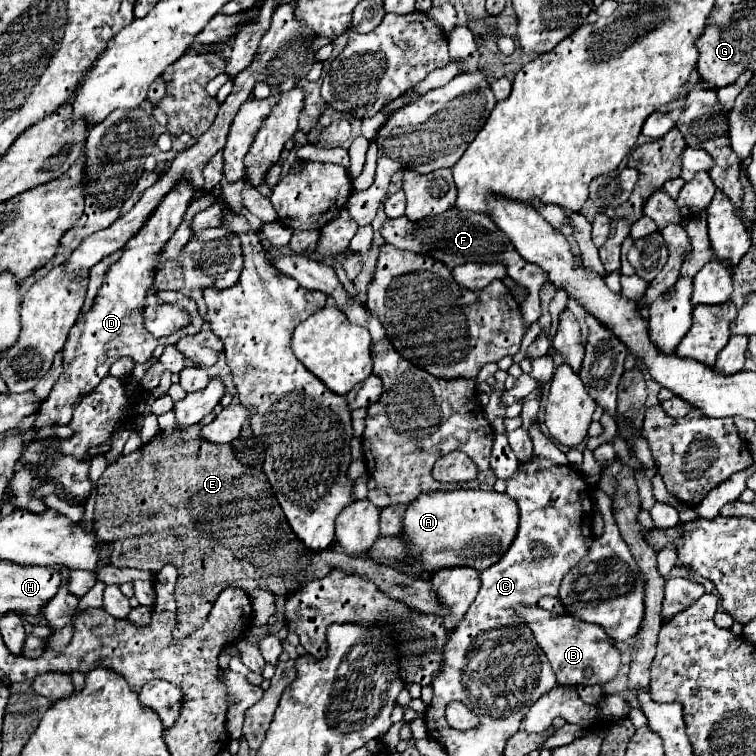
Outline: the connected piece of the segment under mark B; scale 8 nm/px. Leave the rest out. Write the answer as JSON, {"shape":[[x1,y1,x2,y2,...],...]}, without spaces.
{"shape":[[532,606,532,608,520,608,520,616,528,622,530,630,536,636,536,642,544,650,544,654,550,660,550,666,558,678,558,684,568,686,594,686,594,684,608,684,618,674,618,668,622,664,622,652,614,646,614,642,608,638,604,630,600,630,598,624,588,624,576,616,570,614,554,614,544,608]]}

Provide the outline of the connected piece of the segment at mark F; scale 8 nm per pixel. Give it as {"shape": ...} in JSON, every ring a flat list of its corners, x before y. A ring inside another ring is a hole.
{"shape":[[454,206,454,208,446,210,444,214,424,218,424,220,418,220,418,222,412,222,406,216,400,216,400,218,394,218,394,220,388,218,382,224,382,236,388,244,392,244,400,250,430,256,430,258,446,264,448,268,454,268,458,264,466,264,466,262,502,264,506,268,508,276,514,278,516,282,524,284,530,290,530,294,538,294,540,284,548,280,548,272,544,272,538,264,526,262,516,252,516,248,512,246,508,236,488,216,484,216,480,212,460,210,460,208]]}

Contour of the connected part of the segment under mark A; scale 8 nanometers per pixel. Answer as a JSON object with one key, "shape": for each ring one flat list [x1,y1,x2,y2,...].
{"shape":[[436,490,420,494,404,512,402,538,406,546,406,564,418,564,436,572,444,566,470,566,484,570,500,560,516,534,516,502,508,494,484,490]]}

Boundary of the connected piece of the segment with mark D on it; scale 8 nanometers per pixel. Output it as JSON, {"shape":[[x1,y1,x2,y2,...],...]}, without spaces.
{"shape":[[182,178,162,198,156,210,146,218,144,226,124,244,122,256,108,268,104,276,104,284,96,294,92,310,82,318,78,318,64,344,64,372,58,378,46,402,42,402,38,410,34,426,40,432,36,438,50,438,54,436,52,424,70,422,72,408,76,406,76,402,98,386,98,382,108,374,112,362,116,362,122,356,130,356,134,362,146,362,152,358,154,346,160,342,154,340,154,336,144,330,142,308,146,304,146,292,154,280,156,258,164,248,164,244,168,242,168,238,180,226,192,198,194,198,192,182,188,178]]}

